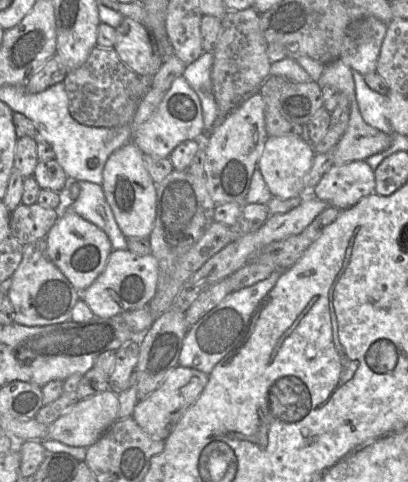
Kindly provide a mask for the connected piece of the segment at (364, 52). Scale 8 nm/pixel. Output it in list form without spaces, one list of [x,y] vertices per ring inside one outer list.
[[[373,16],[351,20],[346,28],[339,58],[362,76],[375,72],[387,24]]]

